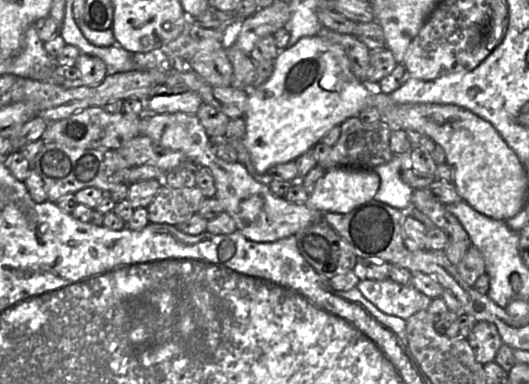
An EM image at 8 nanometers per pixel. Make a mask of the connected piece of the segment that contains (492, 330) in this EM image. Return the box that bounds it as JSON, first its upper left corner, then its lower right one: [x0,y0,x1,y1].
[467,322,504,364]

